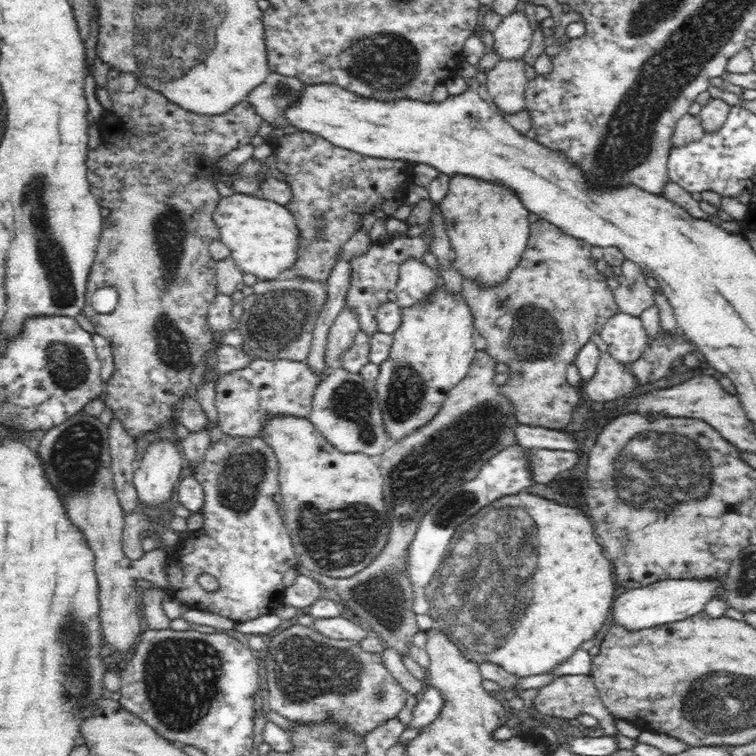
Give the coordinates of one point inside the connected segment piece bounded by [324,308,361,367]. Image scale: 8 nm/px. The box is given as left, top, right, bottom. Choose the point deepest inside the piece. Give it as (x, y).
(340, 336)

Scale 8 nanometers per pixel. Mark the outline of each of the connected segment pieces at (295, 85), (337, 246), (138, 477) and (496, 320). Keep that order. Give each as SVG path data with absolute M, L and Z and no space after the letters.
M270 72L266 80L250 92L246 101L273 128L286 127L284 113L298 100L304 86L305 84L296 77Z
M298 131L272 139L269 145L276 153L272 166L284 174L285 182L289 184L292 191L288 209L294 215L299 235L298 260L292 266L292 269L296 271L295 278L310 279L314 282L324 283L326 286L331 270L338 262L337 256L342 254L344 244L358 230L356 226L360 226L358 214L370 214L370 210L380 206L384 200L398 198L396 194L402 194L406 190L406 186L412 184L412 180L410 180L412 174L408 170L412 162L359 155L357 152L336 147L322 136L306 131Z
M158 440L148 446L142 466L134 474L134 487L142 505L158 509L169 502L176 482L180 480L182 456L176 444Z
M538 218L531 223L530 238L518 262L502 284L478 284L477 280L463 280L461 295L473 313L474 329L486 338L487 353L496 361L508 365L508 381L498 387L514 407L519 423L563 430L570 422L577 406L581 388L572 386L566 379L566 369L592 334L599 334L608 318L619 313L613 291L608 288L605 272L596 269L592 246L578 237L570 236L547 220Z

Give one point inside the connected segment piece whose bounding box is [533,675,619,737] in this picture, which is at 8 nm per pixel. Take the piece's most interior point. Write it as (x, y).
(568, 696)

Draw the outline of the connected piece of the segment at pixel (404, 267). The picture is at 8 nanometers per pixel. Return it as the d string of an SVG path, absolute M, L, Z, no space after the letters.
M406 260L400 264L395 286L397 303L401 308L410 308L423 300L438 284L438 276L422 260Z

